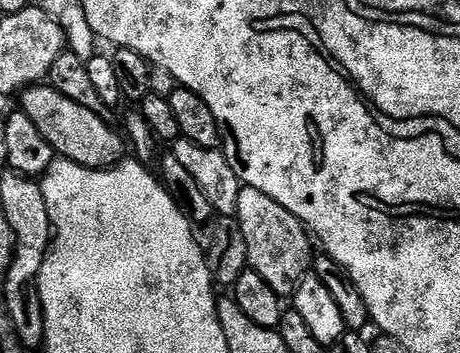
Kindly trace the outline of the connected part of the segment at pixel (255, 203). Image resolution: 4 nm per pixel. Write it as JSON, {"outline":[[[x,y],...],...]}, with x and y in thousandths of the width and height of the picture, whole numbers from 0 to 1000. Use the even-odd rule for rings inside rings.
{"outline":[[[537,527],[524,530],[517,550],[511,615],[526,640],[526,674],[535,674],[546,768],[570,776],[611,844],[633,841],[652,790],[672,779],[683,748],[683,680],[670,649],[630,595],[604,584],[596,561]]]}

